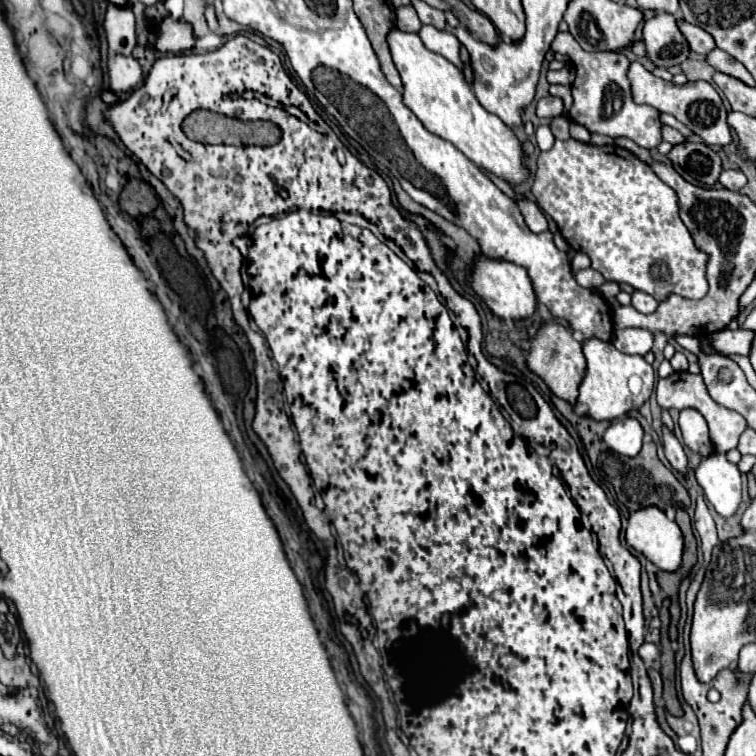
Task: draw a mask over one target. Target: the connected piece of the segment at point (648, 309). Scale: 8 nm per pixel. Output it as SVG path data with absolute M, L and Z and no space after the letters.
M635 292L633 294L633 302L631 302L639 312L643 312L643 314L651 314L651 312L655 312L655 308L657 308L657 300L653 298L653 296L649 296L649 294L645 294L645 292Z

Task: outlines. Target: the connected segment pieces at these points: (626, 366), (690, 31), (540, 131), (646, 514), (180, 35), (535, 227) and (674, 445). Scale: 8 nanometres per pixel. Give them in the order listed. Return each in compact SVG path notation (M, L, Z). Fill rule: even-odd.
M599 338L585 340L583 354L587 358L587 374L579 386L577 404L587 404L589 416L593 416L595 420L615 420L625 416L633 408L641 408L643 402L649 400L655 388L655 372L643 356L623 354L611 342L603 342ZM633 392L639 392L639 396L635 396Z
M679 22L679 28L683 32L683 36L687 38L691 50L695 54L701 54L701 56L707 56L707 52L711 52L715 48L715 40L709 32L705 32L703 28L699 26L693 26L689 22Z
M539 126L539 128L535 130L535 138L537 138L537 144L539 144L541 150L549 150L549 148L553 146L553 142L555 142L549 126Z
M641 508L639 512L633 512L627 524L625 532L627 544L633 546L637 552L641 552L649 562L653 562L657 568L665 572L677 572L679 564L683 562L683 534L679 526L665 516L659 508Z
M165 18L157 26L157 42L153 44L155 50L161 52L185 52L195 48L195 36L193 36L193 26L183 20L173 20Z
M521 200L517 202L521 208L521 214L529 226L531 232L545 232L547 230L547 218L545 214L539 210L537 204L533 204L531 200Z
M663 426L663 448L665 448L665 456L671 462L671 466L675 470L679 470L681 474L685 474L685 470L687 470L687 456L683 452L683 444L677 440L675 432L669 430L667 426Z

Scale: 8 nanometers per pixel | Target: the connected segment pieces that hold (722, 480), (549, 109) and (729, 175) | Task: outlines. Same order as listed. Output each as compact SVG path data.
M711 454L701 460L695 470L697 482L705 498L719 516L731 518L741 504L741 472L735 464L727 462L725 454Z
M547 96L537 102L537 116L539 118L555 118L563 114L563 100L557 96Z
M723 170L721 178L719 178L719 184L727 190L737 192L747 184L747 176L741 170Z

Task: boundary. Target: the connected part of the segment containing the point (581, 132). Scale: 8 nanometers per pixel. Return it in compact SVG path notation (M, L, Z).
M570 121L569 130L570 130L570 136L572 138L581 141L583 143L590 143L590 137L591 137L590 133L582 125L574 121Z

